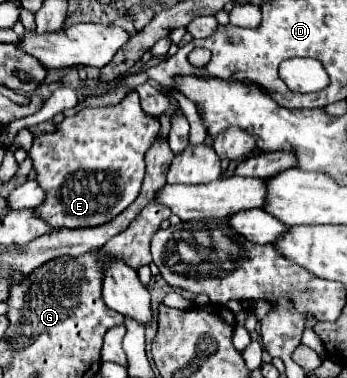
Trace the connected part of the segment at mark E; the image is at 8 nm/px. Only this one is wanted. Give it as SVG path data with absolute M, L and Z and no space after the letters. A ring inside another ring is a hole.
M130 92L120 104L110 108L84 108L72 118L64 118L54 134L44 134L34 138L28 152L32 160L32 170L36 172L36 182L42 186L46 198L36 208L36 216L48 222L52 228L92 228L102 226L124 212L140 194L144 180L144 154L158 136L160 122L146 116L140 110L138 94Z

